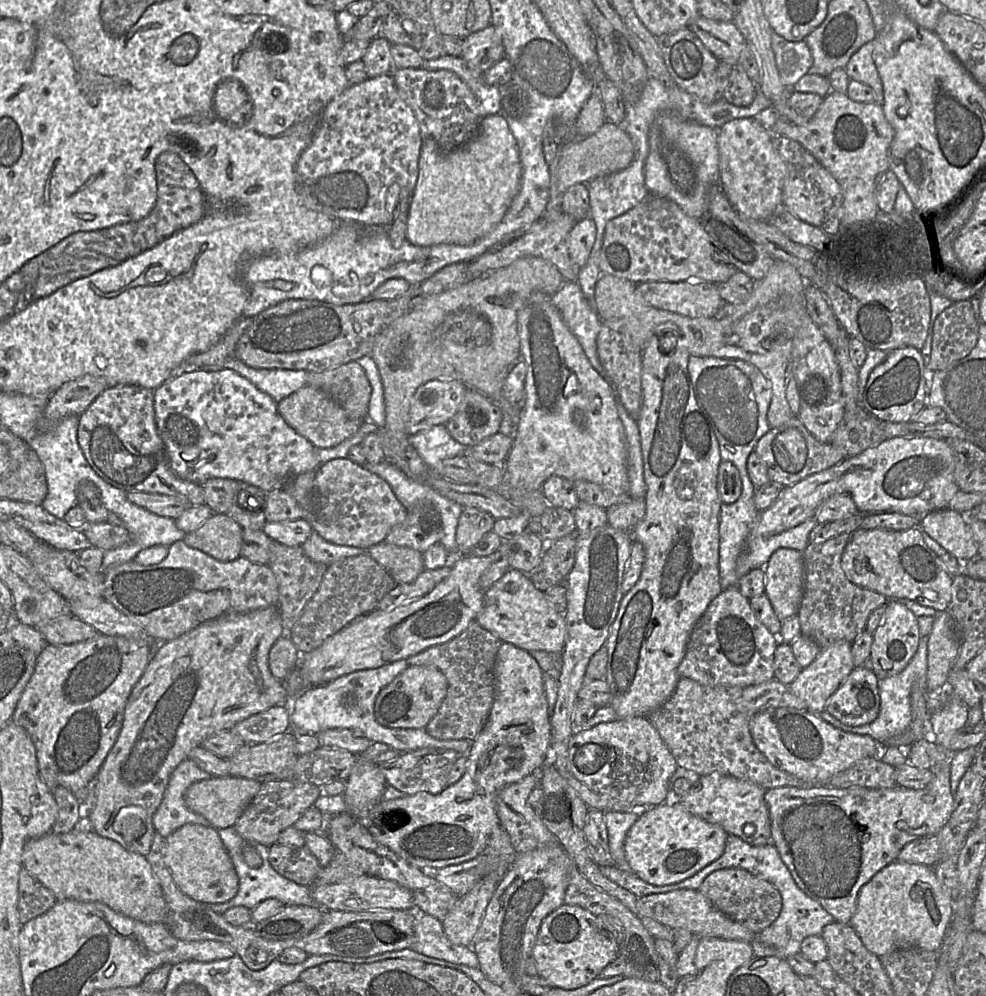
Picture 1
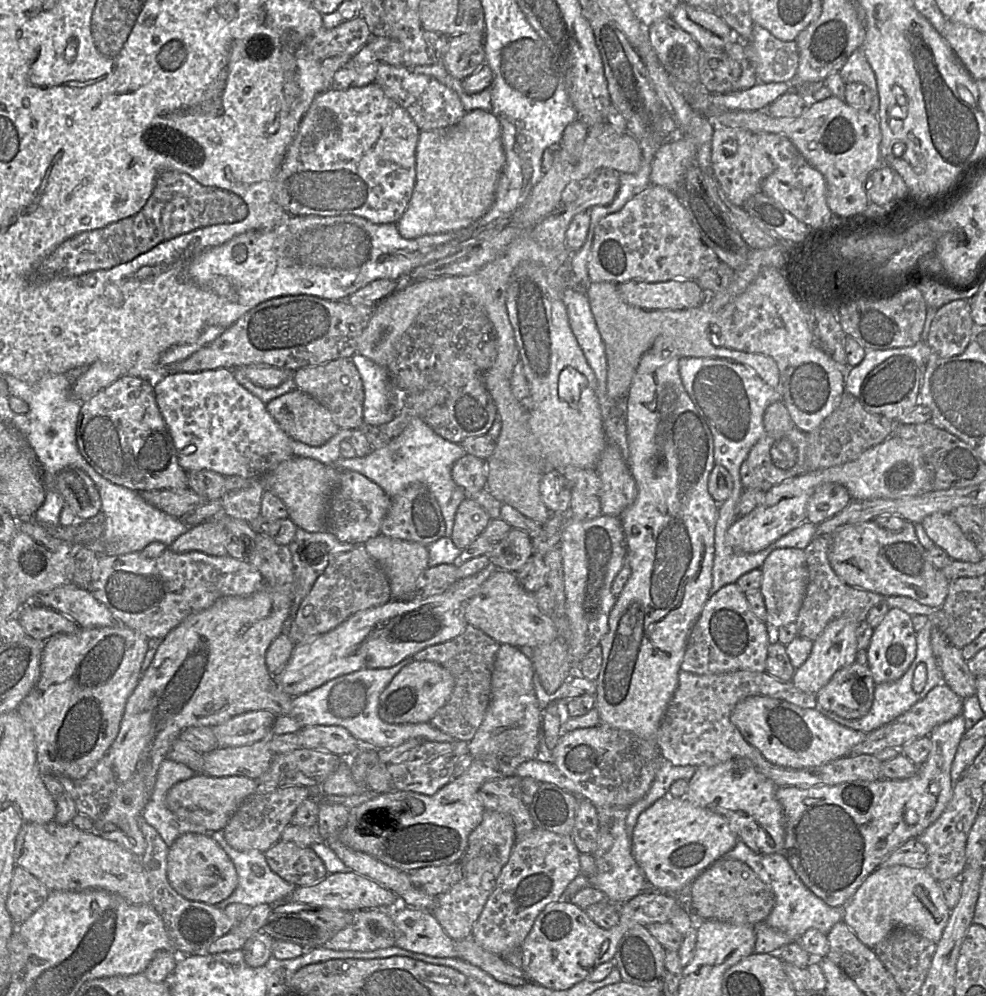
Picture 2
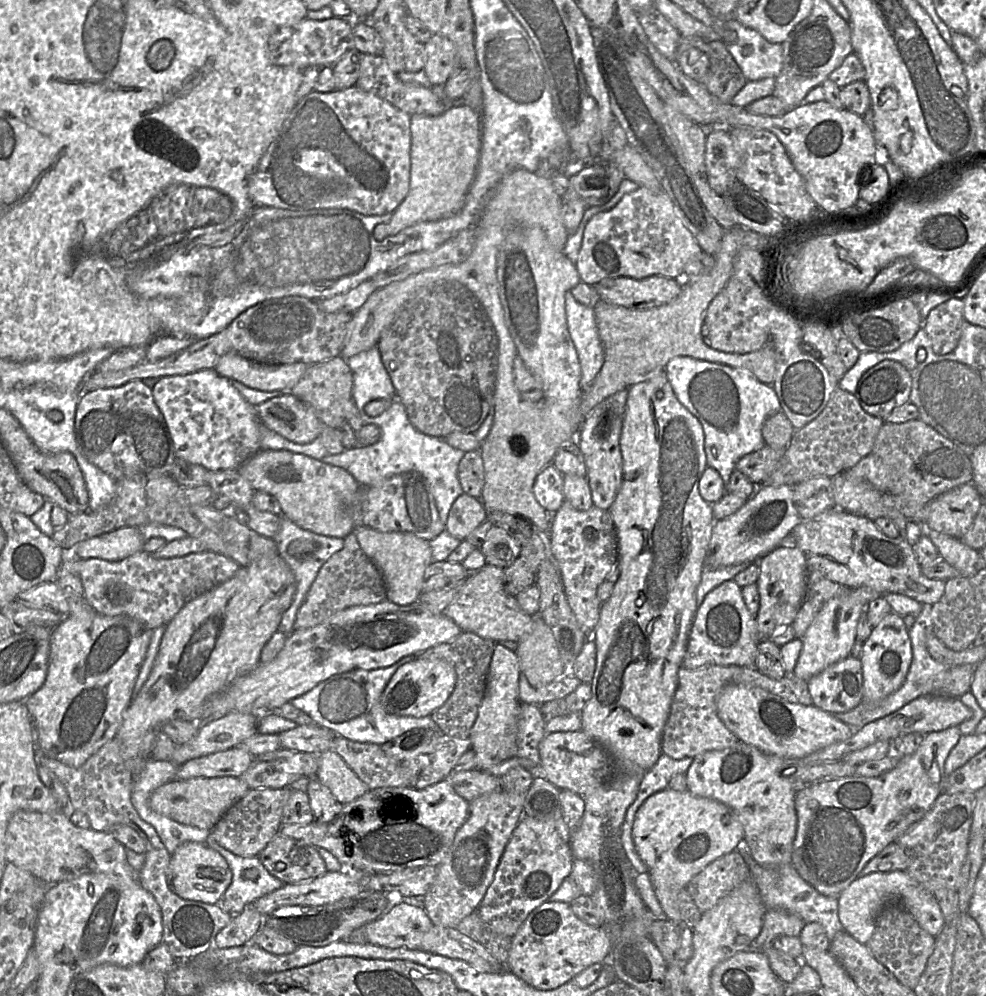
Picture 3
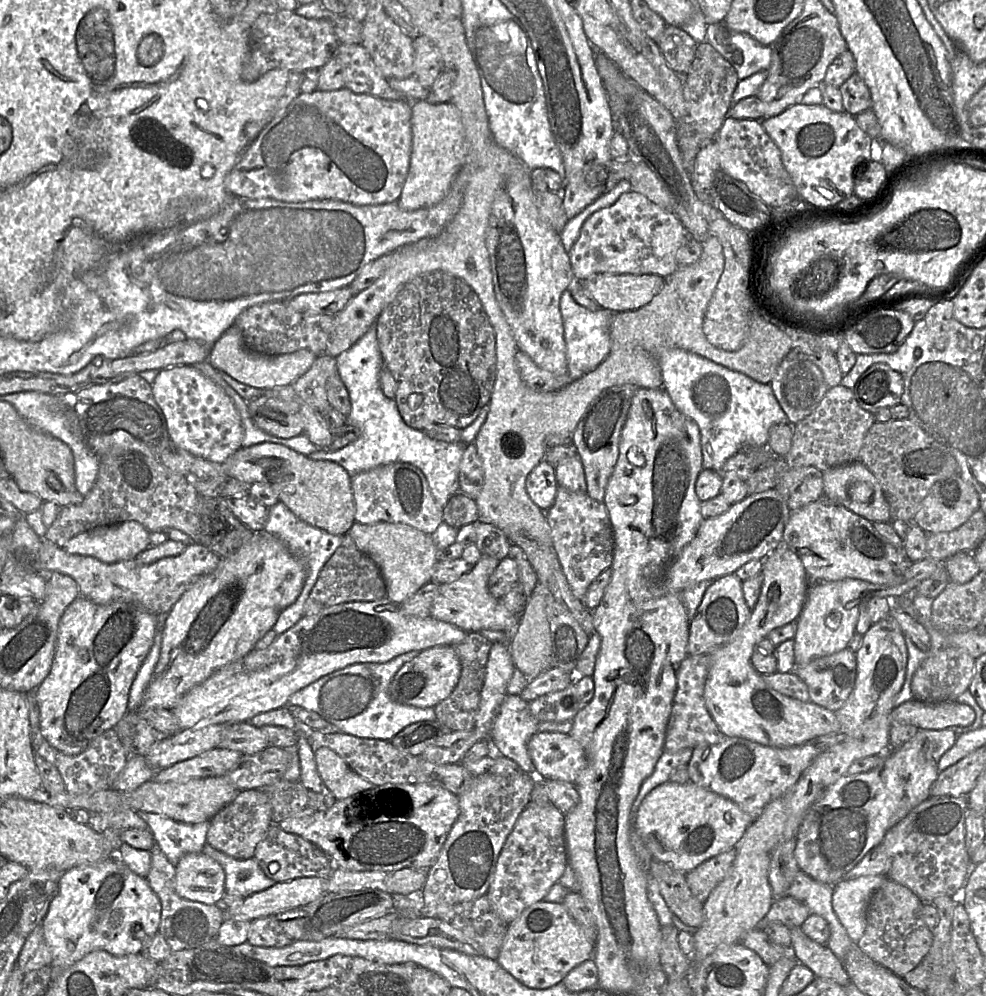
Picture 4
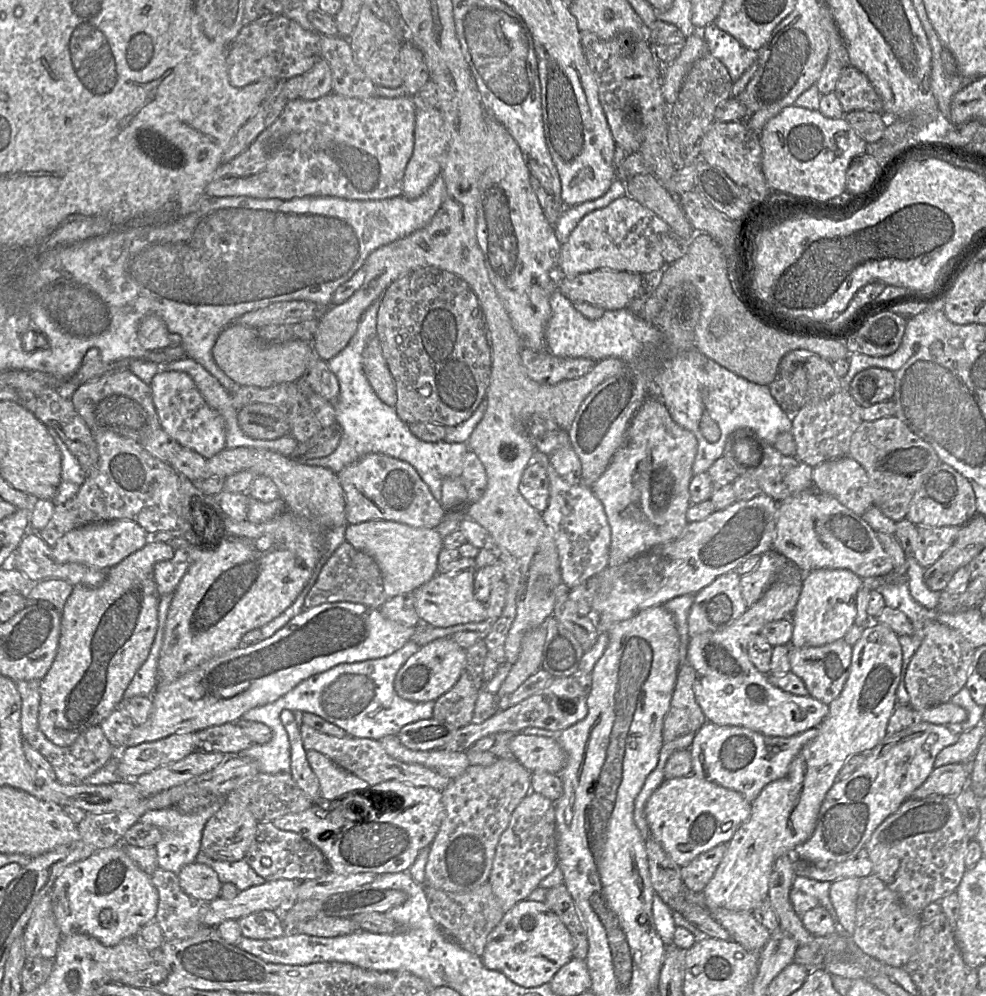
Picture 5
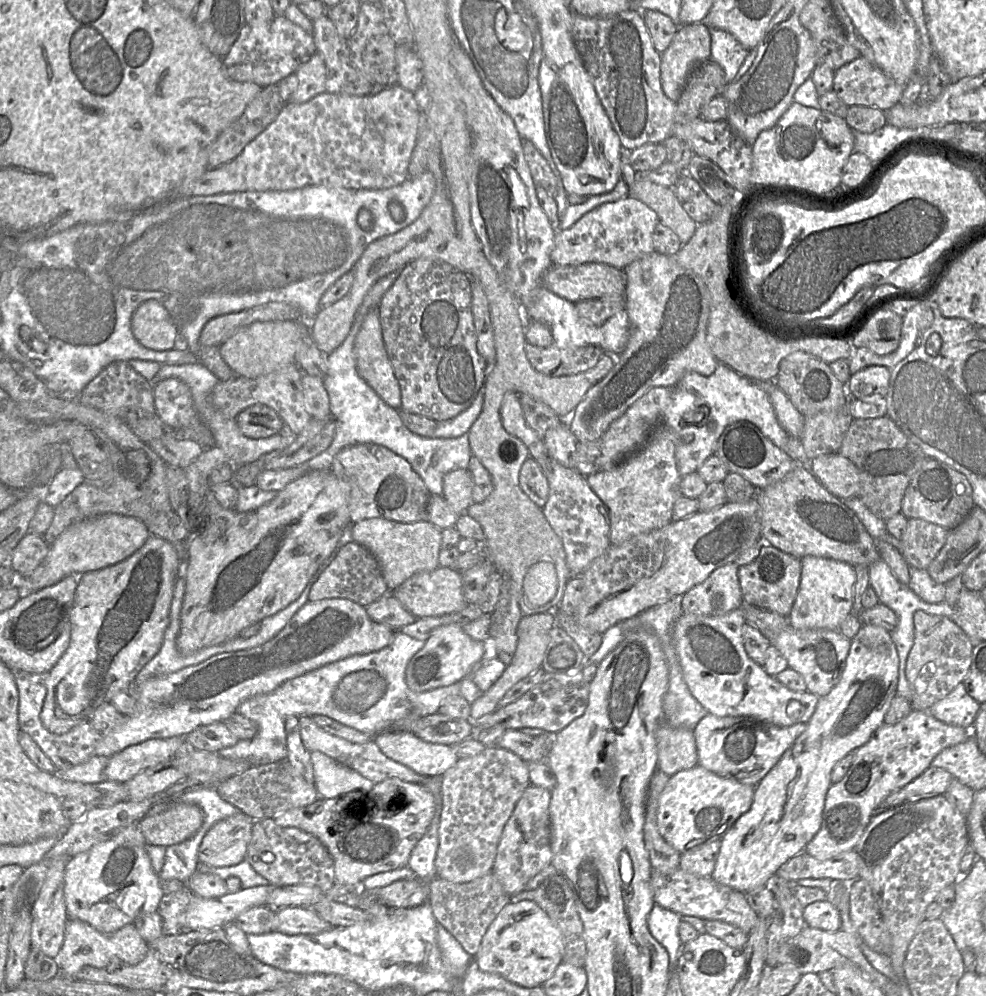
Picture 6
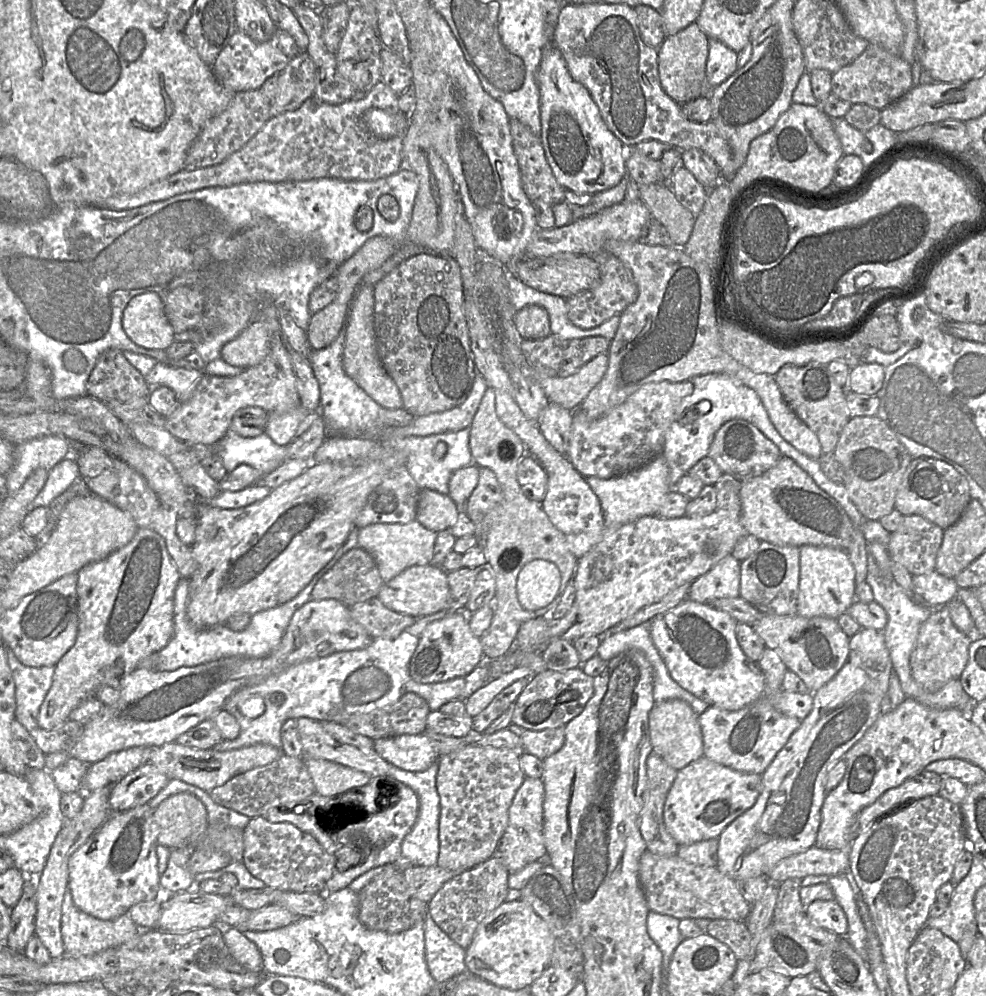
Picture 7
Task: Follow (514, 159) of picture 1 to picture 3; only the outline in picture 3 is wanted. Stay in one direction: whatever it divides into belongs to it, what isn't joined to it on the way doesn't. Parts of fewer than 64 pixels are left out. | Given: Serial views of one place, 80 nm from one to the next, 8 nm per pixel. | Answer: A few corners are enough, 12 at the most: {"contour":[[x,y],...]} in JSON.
{"contour":[[482,113],[411,115],[409,191],[388,235],[456,214],[474,181]]}

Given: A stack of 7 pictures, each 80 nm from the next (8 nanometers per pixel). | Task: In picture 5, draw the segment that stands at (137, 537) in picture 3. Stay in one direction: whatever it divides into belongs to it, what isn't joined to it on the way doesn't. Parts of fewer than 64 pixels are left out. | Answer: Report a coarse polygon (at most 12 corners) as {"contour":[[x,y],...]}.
{"contour":[[127,519],[87,524],[53,546],[59,563],[109,569],[151,536]]}

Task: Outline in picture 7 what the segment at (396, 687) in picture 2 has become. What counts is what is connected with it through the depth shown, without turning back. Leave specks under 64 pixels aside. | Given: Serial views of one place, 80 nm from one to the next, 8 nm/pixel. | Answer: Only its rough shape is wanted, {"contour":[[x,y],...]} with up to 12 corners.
{"contour":[[472,611],[427,625],[410,659],[413,680],[465,677],[483,661]]}

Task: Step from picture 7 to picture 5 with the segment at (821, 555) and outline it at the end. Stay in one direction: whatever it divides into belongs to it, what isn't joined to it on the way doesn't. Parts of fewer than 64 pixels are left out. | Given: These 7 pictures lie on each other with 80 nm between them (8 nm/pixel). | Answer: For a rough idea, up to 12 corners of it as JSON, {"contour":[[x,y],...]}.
{"contour":[[847,569],[805,572],[790,645],[819,647],[855,624],[856,595],[897,580]]}

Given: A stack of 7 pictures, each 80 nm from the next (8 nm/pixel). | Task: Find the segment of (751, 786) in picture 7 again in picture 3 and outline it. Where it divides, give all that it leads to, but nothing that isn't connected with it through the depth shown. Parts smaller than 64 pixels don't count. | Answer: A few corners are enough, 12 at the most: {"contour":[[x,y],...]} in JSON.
{"contour":[[666,787],[632,835],[667,919],[678,892],[741,846],[729,806]]}

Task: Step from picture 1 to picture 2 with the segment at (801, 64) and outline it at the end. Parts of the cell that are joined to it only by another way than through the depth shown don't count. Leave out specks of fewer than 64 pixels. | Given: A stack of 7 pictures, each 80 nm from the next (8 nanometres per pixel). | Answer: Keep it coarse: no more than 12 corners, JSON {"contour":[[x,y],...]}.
{"contour":[[754,25],[744,45],[758,83],[788,83],[795,41]]}

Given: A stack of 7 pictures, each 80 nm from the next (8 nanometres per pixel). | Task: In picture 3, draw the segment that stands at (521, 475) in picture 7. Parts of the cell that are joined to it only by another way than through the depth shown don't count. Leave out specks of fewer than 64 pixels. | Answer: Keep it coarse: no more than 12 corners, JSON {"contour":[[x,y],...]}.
{"contour":[[552,465],[533,493],[553,515],[564,502],[563,475]]}

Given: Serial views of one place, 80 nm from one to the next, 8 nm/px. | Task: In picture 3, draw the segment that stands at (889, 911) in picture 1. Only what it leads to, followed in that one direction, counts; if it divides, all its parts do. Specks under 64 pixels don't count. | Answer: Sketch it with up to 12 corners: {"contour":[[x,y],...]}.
{"contour":[[904,870],[858,877],[839,894],[843,929],[863,945],[889,905],[935,938],[934,893]]}

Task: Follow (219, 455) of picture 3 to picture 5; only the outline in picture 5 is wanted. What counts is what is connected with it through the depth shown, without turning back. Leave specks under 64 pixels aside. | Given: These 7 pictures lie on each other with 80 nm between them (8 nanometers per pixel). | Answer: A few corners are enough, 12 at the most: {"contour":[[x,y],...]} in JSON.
{"contour":[[184,372],[150,384],[161,427],[209,459],[226,448],[223,417]]}

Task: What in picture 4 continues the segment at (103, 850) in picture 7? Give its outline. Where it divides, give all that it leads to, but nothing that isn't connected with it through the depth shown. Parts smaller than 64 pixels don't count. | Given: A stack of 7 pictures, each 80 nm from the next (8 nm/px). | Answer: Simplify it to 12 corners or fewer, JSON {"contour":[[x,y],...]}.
{"contour":[[119,858],[69,869],[41,923],[52,980],[140,953],[158,896]]}

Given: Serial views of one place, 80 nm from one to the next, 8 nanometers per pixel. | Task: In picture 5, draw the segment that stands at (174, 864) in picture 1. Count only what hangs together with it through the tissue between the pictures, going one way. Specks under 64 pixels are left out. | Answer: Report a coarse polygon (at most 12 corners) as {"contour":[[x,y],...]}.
{"contour":[[197,861],[177,874],[179,885],[202,902],[220,897],[222,883]]}

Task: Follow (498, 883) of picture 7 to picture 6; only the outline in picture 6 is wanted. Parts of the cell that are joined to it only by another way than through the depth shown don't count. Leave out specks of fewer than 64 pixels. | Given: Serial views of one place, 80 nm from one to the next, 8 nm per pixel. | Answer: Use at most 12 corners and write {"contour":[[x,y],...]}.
{"contour":[[491,871],[466,883],[435,877],[437,922],[473,957],[510,902]]}

